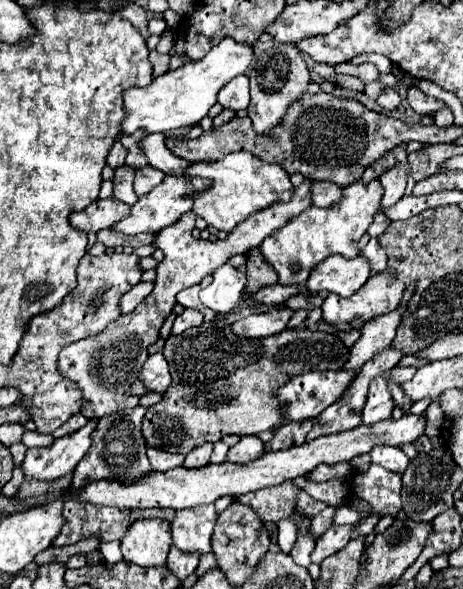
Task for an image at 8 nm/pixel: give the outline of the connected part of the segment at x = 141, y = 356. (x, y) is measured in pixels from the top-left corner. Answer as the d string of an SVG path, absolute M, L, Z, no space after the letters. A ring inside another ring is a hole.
M305 180L299 188L295 188L293 198L285 204L271 204L259 212L253 212L247 216L235 230L227 234L225 240L203 240L193 238L193 226L195 226L195 214L187 212L183 214L175 224L163 228L163 232L157 234L157 240L153 242L159 250L163 250L165 260L157 266L157 278L153 292L131 312L123 314L119 320L111 322L103 332L97 336L89 336L83 340L77 340L75 344L69 344L59 352L57 368L61 376L75 382L79 390L83 392L83 406L81 414L85 418L101 418L105 414L113 414L125 408L135 408L139 404L139 396L127 396L131 384L139 378L139 372L149 356L149 346L155 344L159 338L159 328L165 322L165 318L171 314L173 306L177 304L177 294L189 286L199 284L205 276L213 274L215 268L225 264L235 254L247 254L251 248L261 246L261 242L271 236L271 232L279 230L281 224L287 224L291 216L297 216L305 208L311 206L311 194L307 192L311 188L311 180Z

